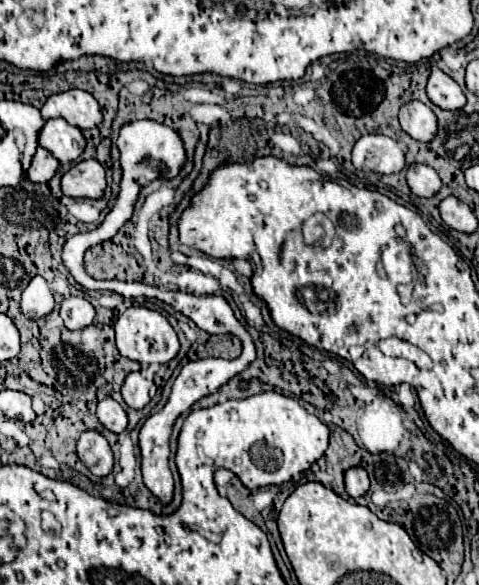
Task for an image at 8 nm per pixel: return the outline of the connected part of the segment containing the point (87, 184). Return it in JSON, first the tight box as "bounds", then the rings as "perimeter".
{"bounds":[61,160,107,198],"perimeter":[[[83,160],[63,174],[61,188],[73,198],[103,198],[107,190],[105,168],[97,160]]]}

